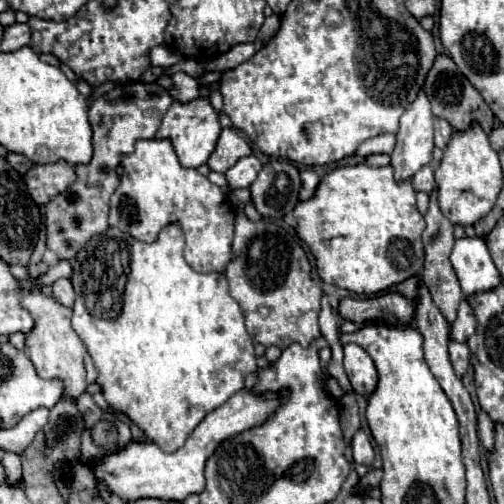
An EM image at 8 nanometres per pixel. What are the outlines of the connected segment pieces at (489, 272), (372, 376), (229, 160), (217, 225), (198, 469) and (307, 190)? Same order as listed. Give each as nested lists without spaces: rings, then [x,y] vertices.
[[[480,237],[458,239],[452,249],[450,261],[458,275],[464,297],[478,291],[490,291],[500,283],[498,269],[490,259],[484,239]]]
[[[354,343],[344,345],[344,369],[346,369],[352,389],[356,393],[370,397],[376,391],[378,371],[376,371],[374,361],[362,347],[358,347]]]
[[[222,129],[216,149],[208,159],[208,167],[218,173],[226,173],[234,163],[246,155],[250,155],[250,145],[244,137],[240,137],[234,129]]]
[[[168,139],[138,141],[136,151],[122,157],[124,175],[120,187],[110,199],[110,227],[128,233],[130,237],[154,243],[158,233],[178,223],[186,237],[186,263],[200,273],[224,273],[234,259],[234,209],[224,193],[196,169],[182,169]]]
[[[240,389],[236,391],[222,407],[214,409],[210,415],[206,415],[198,427],[190,433],[184,447],[174,453],[164,453],[154,443],[136,443],[132,441],[126,449],[114,451],[100,459],[94,465],[94,475],[104,479],[108,489],[116,495],[120,495],[126,501],[138,501],[144,497],[156,497],[156,499],[172,499],[172,501],[184,501],[188,495],[202,493],[204,491],[204,463],[206,459],[216,451],[216,447],[238,433],[244,433],[248,429],[254,429],[258,425],[264,425],[278,409],[290,399],[288,389],[280,391],[264,391],[256,393],[254,389]]]
[[[304,169],[304,171],[300,171],[300,179],[302,179],[300,199],[310,199],[310,197],[312,197],[312,193],[316,191],[316,187],[318,187],[320,177],[318,177],[312,169]]]

